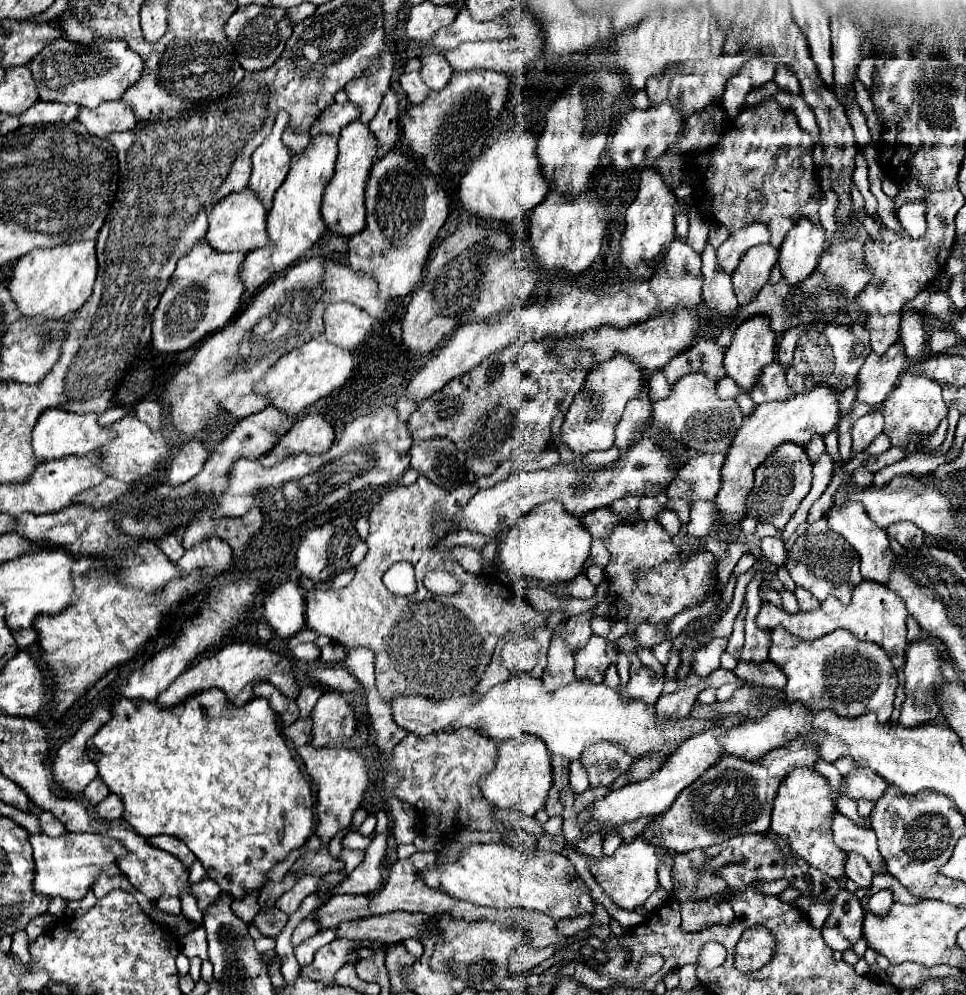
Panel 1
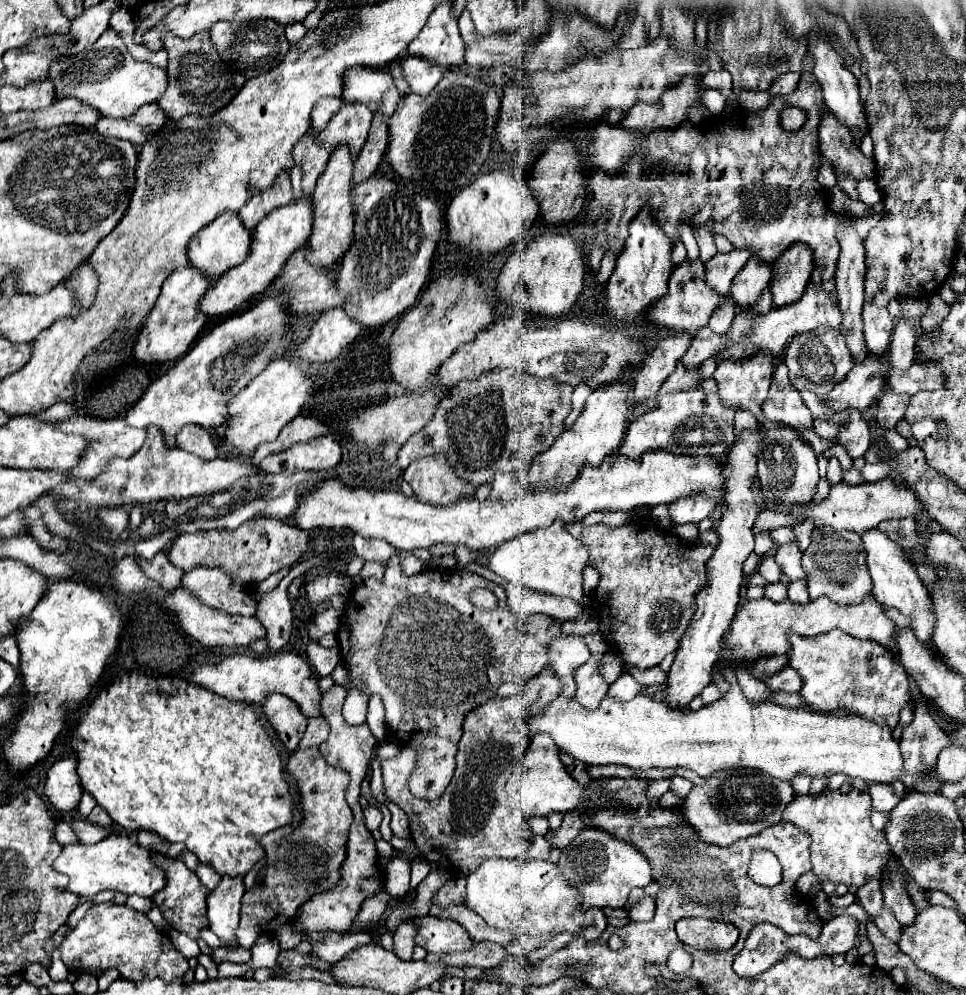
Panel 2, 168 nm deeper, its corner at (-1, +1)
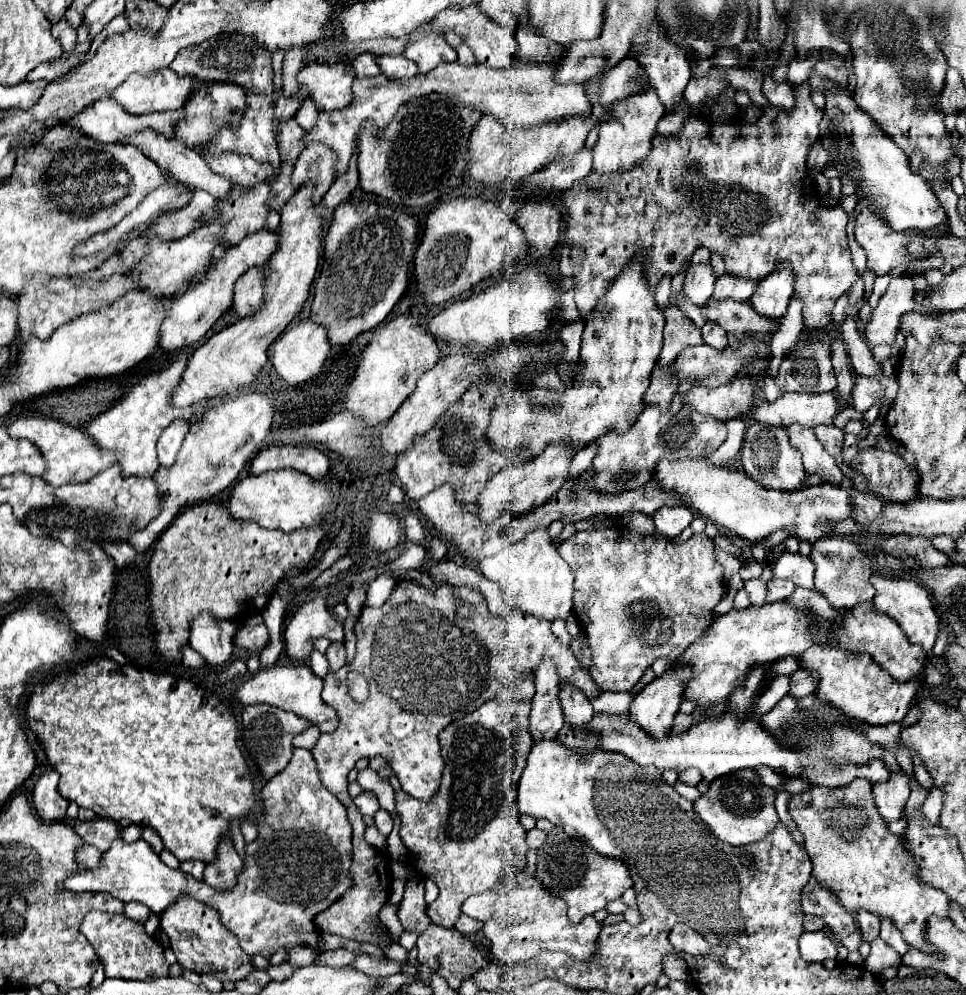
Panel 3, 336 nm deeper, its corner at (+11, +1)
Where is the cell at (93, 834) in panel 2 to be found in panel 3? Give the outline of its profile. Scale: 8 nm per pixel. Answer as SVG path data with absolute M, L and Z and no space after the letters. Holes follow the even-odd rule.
M102 818L90 820L90 822L78 822L78 824L74 826L74 830L76 830L76 834L78 834L84 842L96 846L100 852L110 846L110 840L112 840L114 836L118 836L116 824L110 822L110 820L102 820Z

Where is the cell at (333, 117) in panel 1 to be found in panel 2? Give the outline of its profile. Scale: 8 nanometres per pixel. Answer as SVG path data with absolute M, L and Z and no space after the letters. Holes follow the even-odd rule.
M306 134L306 136L296 144L292 156L294 156L296 166L300 166L300 170L302 170L302 190L304 190L306 196L310 196L310 194L314 192L316 180L320 178L320 174L322 174L324 168L326 168L326 162L328 162L328 158L330 158L330 152L324 150L324 148L316 142L316 134L312 134L312 136Z

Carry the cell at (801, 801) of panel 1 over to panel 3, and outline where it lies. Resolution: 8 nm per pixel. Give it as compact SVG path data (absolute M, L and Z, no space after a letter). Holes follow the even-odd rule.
M856 778L840 788L812 786L800 794L792 795L788 812L806 840L806 852L812 862L812 878L818 886L842 892L842 904L848 912L860 908L878 916L892 918L910 946L930 950L924 940L926 918L930 914L948 914L948 896L920 882L912 870L914 864L902 852L898 836L890 834L882 816L874 808L872 784Z

